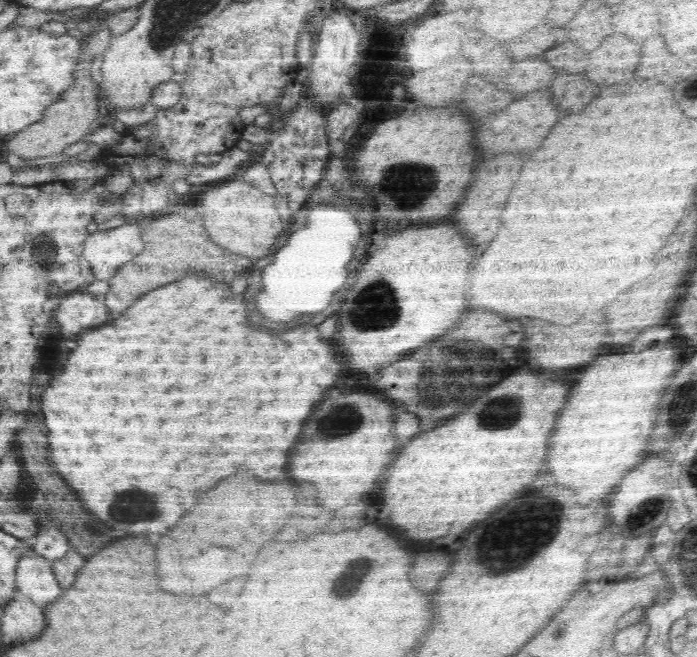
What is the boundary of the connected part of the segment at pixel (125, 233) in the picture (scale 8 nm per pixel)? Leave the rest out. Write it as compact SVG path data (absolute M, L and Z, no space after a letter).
M140 222L103 224L92 231L84 243L83 256L96 280L108 281L126 261L143 251Z

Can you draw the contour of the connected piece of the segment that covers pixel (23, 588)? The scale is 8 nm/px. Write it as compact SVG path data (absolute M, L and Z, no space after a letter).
M33 549L22 554L18 560L16 588L18 594L28 596L36 606L42 608L54 602L64 592L51 569L51 561Z

